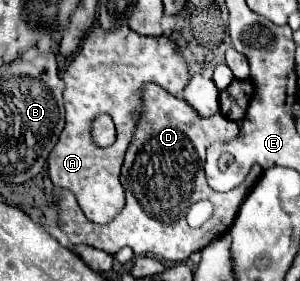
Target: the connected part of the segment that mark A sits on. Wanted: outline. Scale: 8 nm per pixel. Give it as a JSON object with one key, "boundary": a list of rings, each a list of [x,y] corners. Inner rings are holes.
{"boundary":[[[94,26],[82,42],[80,52],[62,74],[62,80],[66,84],[66,124],[58,144],[48,156],[48,176],[54,186],[66,188],[76,196],[88,220],[96,224],[108,224],[124,208],[120,166],[138,124],[136,116],[142,108],[144,84],[152,82],[168,90],[172,96],[182,96],[182,88],[190,80],[188,66],[180,50],[168,36],[148,38],[138,36],[128,26],[112,32]],[[100,114],[112,116],[116,126],[116,142],[108,148],[102,148],[92,140],[92,122]]]}

